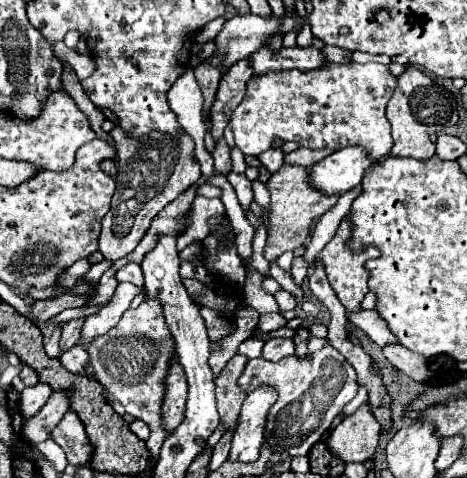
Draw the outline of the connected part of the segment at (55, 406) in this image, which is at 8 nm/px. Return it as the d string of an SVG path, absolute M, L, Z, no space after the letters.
M59 391L53 393L49 397L49 401L39 409L37 415L33 415L31 419L25 419L23 429L21 429L21 437L33 445L47 441L51 437L51 431L63 419L65 411L69 411L69 397Z

